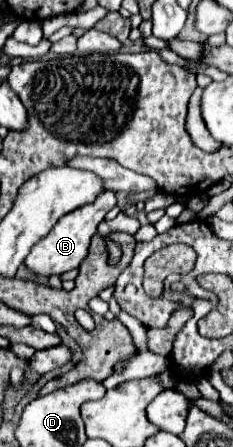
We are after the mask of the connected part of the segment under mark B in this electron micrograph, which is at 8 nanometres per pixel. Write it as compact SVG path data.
M104 190L96 196L94 202L90 204L84 204L80 206L78 210L72 210L72 214L66 214L64 218L60 218L60 222L56 222L56 226L40 240L36 242L36 246L32 246L30 254L26 256L24 264L36 272L36 274L44 274L44 276L50 276L50 274L62 274L66 270L72 270L72 268L78 268L80 262L86 258L88 254L88 246L90 246L90 240L92 236L96 234L96 228L98 224L104 220L104 216L116 206L116 192L112 190Z

